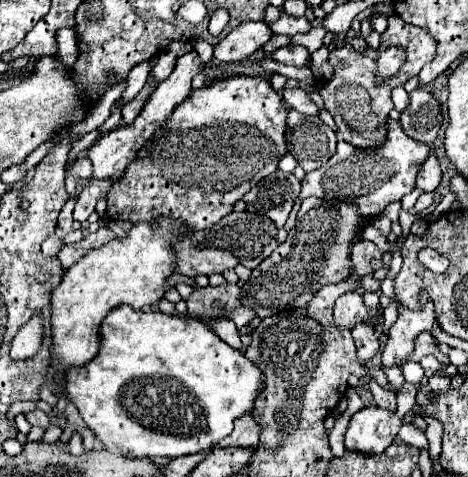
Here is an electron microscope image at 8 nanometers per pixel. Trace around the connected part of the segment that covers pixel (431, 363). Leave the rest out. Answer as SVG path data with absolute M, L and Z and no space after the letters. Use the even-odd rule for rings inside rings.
M432 355L422 358L419 363L423 367L423 369L425 369L425 376L429 376L430 370L431 372L437 372L445 370L446 368L444 364L440 364L440 362L438 362L438 360Z

